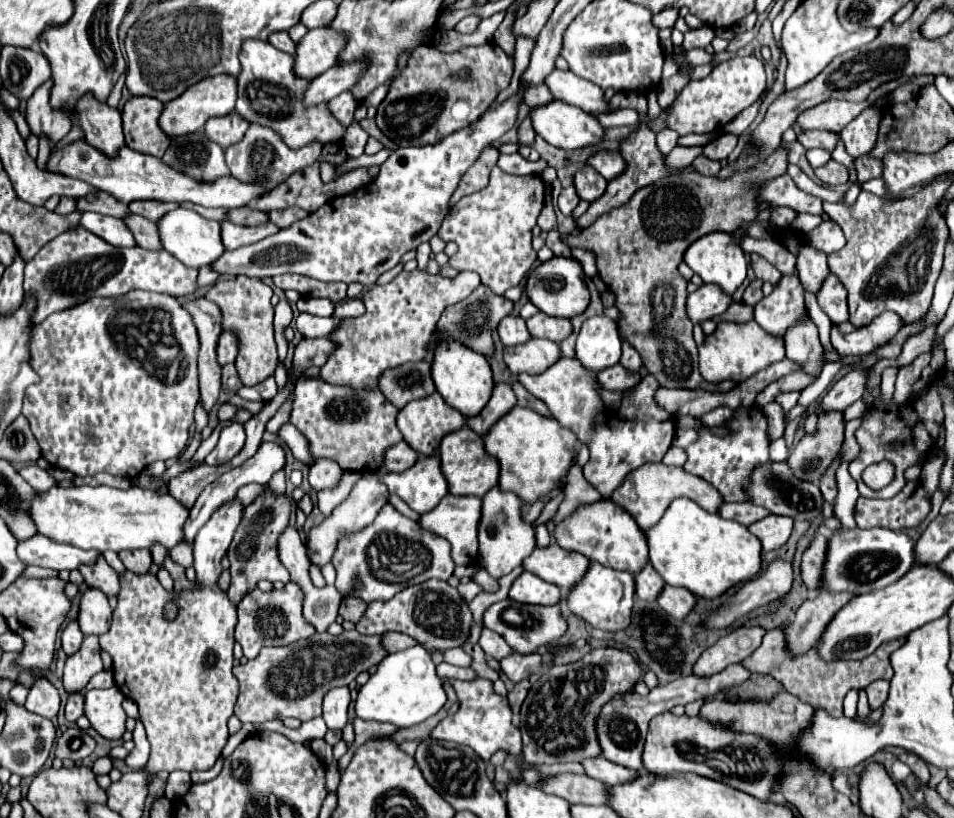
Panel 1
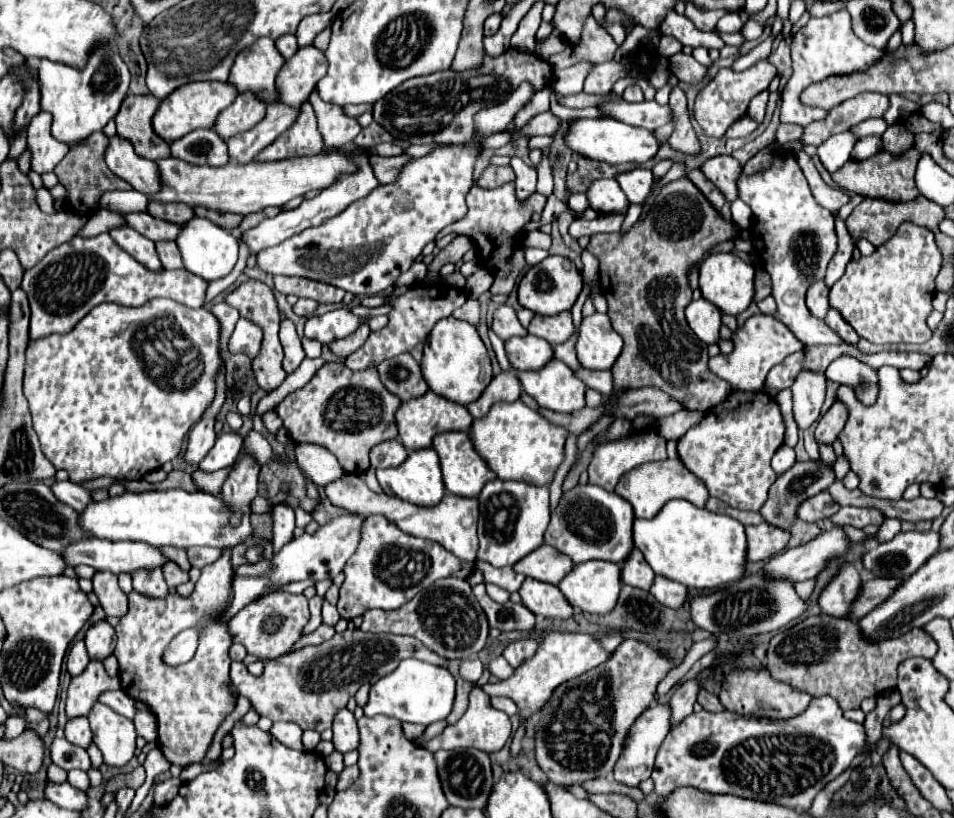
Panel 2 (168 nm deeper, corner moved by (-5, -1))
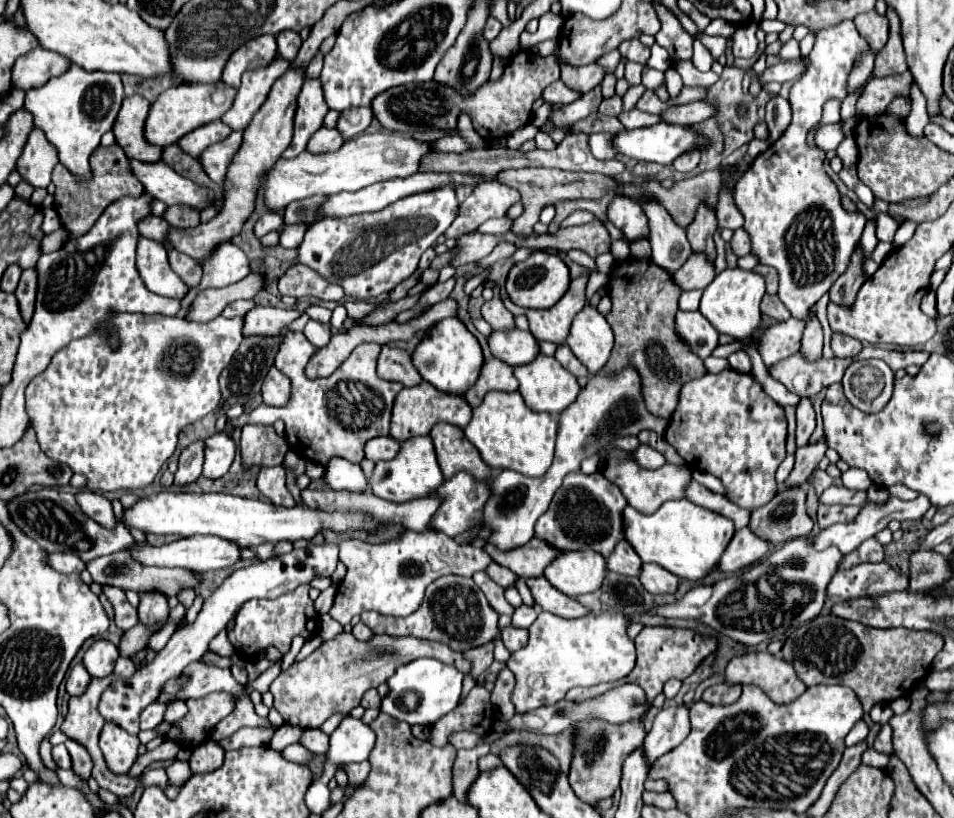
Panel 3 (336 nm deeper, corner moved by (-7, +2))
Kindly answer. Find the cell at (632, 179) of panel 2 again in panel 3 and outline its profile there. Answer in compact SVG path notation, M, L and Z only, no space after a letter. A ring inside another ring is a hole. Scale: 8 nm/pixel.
M640 203L644 213L648 215L652 235L650 235L650 245L652 245L652 261L666 269L670 275L674 275L692 255L690 243L686 239L686 231L676 227L668 211L656 203Z

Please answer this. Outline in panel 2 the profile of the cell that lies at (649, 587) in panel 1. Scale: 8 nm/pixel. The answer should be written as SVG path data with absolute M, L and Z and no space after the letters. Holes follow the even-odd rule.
M634 550L622 566L622 582L640 590L650 590L650 586L654 584L654 578L656 574L654 570L650 570L650 564L644 560L642 552Z

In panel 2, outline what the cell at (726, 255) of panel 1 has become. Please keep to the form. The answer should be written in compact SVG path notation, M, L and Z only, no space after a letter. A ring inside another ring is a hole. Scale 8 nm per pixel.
M706 252L700 262L700 290L706 300L710 300L718 310L726 314L740 314L748 308L754 296L754 266L746 264L734 252Z

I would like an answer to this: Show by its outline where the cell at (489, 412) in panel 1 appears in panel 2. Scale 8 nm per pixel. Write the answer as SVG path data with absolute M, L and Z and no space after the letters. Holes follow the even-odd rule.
M516 370L510 372L500 372L498 376L492 378L492 382L488 384L488 388L484 390L482 398L478 398L478 402L472 402L468 406L470 414L474 420L480 420L488 414L488 410L498 404L498 402L514 402L520 398L520 382L516 376Z

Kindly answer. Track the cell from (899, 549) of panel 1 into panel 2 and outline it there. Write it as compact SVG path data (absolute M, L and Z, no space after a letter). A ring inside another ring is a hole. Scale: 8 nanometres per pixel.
M898 532L892 540L862 554L864 570L876 578L904 580L938 552L938 532Z

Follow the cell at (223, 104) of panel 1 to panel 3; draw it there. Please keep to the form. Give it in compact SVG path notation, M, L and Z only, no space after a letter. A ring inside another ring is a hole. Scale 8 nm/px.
M222 81L216 83L182 83L166 89L164 93L158 95L158 99L152 103L146 125L144 125L144 137L148 143L158 145L158 147L168 147L172 143L178 143L178 139L196 127L202 127L210 121L220 119L234 101L236 89L228 87Z

